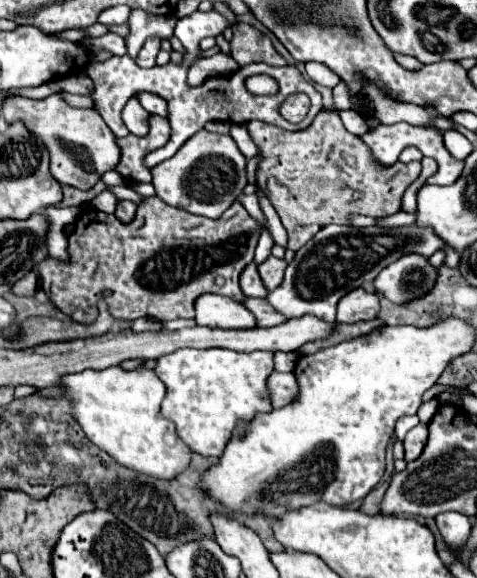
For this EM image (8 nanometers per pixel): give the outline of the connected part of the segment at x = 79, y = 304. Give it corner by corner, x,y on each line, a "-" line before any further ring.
145,197
137,205
137,213
131,223
123,223
115,215
93,211
91,221
69,235
69,259
61,261
55,257
47,257
37,265
37,271
41,275
41,289
45,291
49,301
77,323
95,323
99,315
97,303
101,299
107,303
113,319
149,317
165,323
177,317
193,317
193,301
203,293
217,293
241,301
245,295
243,291
239,291
239,273
247,263
253,261
257,239
259,225
249,217
239,201
235,201
219,219
207,219
201,215
191,215
183,209
169,207
159,197

